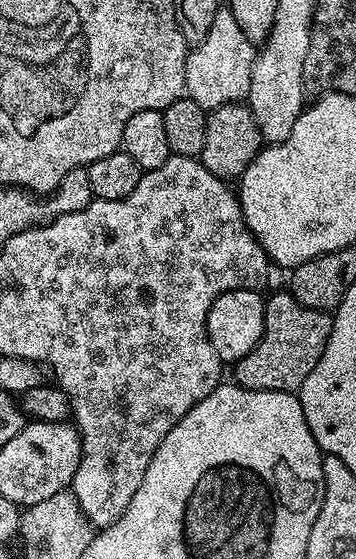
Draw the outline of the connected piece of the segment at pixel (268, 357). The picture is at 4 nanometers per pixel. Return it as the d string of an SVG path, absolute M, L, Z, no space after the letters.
M274 292L269 296L271 298L265 299L264 332L260 336L256 348L252 348L252 352L248 352L248 356L233 363L233 381L249 390L297 392L302 389L304 380L308 380L308 372L312 372L312 368L316 368L316 360L320 360L320 356L328 344L328 336L332 332L334 319L327 311L313 310L300 304L300 300L296 300L294 295L289 292Z

